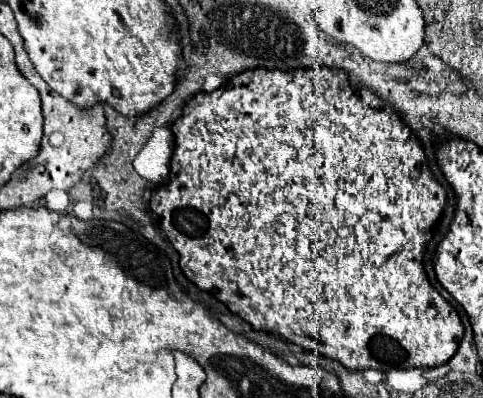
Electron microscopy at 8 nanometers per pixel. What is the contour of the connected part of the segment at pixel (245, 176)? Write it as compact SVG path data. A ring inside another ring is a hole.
M298 68L298 70L290 70L290 72L282 72L282 70L246 70L246 72L240 72L236 76L230 76L218 90L214 92L200 92L196 94L182 110L182 116L172 124L172 132L176 136L176 148L174 148L174 154L172 154L172 170L170 170L170 182L152 190L152 202L150 202L150 208L154 214L158 214L162 218L160 222L160 228L166 232L166 236L170 238L172 246L178 250L180 254L180 264L182 264L182 272L186 274L188 280L192 280L198 288L206 290L206 292L212 292L218 300L222 300L234 314L238 314L240 318L244 318L246 322L252 324L254 330L268 330L268 332L274 332L298 346L304 346L308 350L314 350L318 354L324 354L326 358L332 358L332 360L338 360L340 364L344 364L346 368L350 370L368 370L368 368L376 368L376 370L382 370L382 372L390 372L394 368L434 368L434 366L440 366L440 364L446 364L454 352L458 350L458 344L464 336L464 326L462 326L462 320L458 316L458 312L438 294L436 288L432 288L432 284L428 282L428 276L426 276L426 270L424 270L424 264L422 264L422 258L424 258L424 250L426 250L426 244L428 240L432 238L432 226L438 222L444 206L446 206L446 190L444 186L432 176L430 168L428 168L428 162L426 162L426 154L424 154L424 148L420 144L420 140L412 134L410 128L406 128L406 124L402 122L400 114L390 106L386 104L382 98L378 98L374 92L366 90L364 86L352 86L350 80L348 80L348 74L342 72L342 70L332 70L332 68Z

